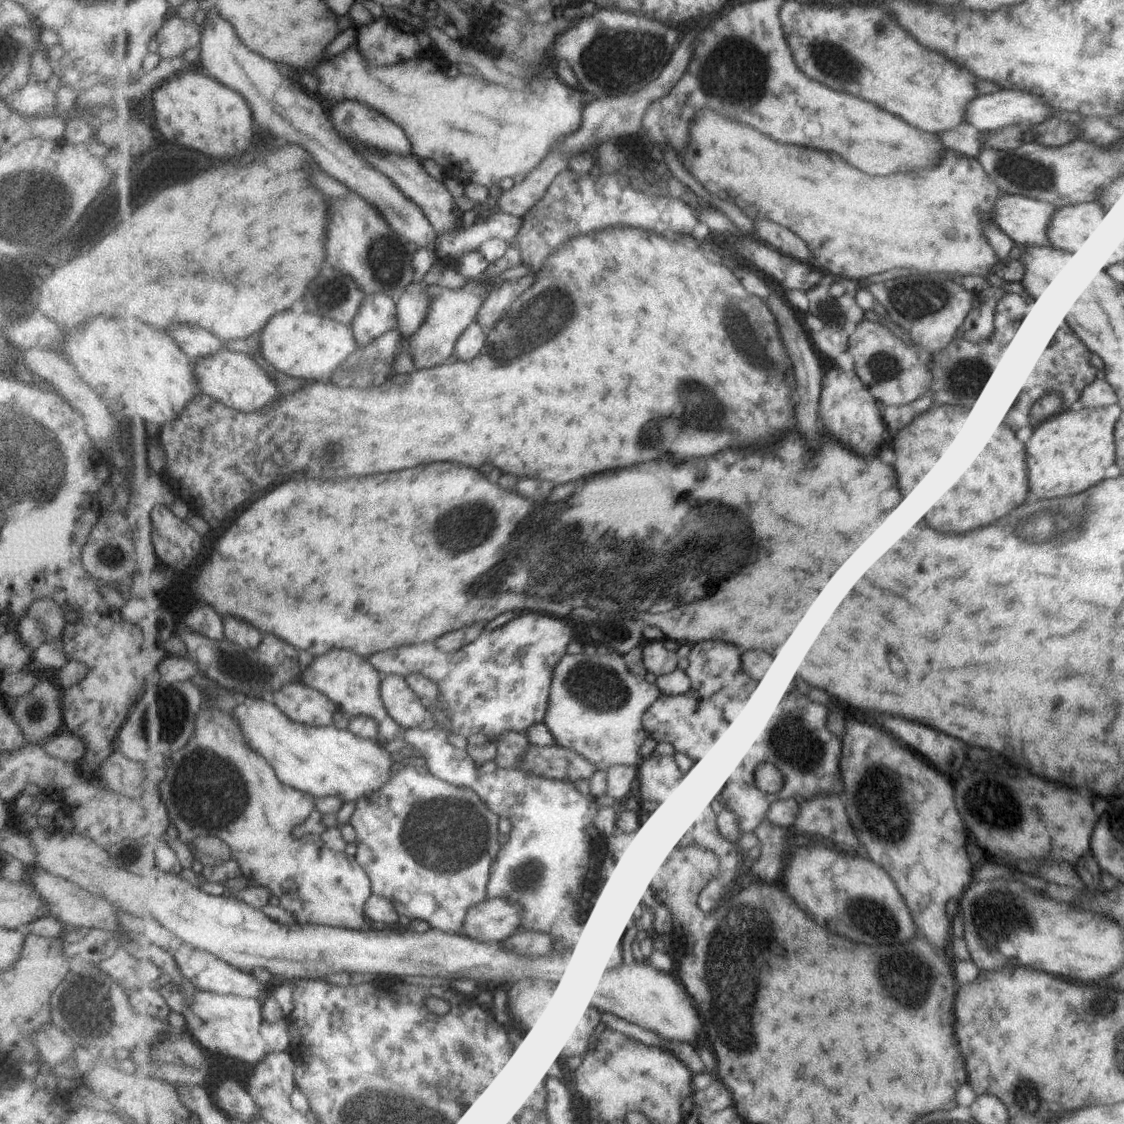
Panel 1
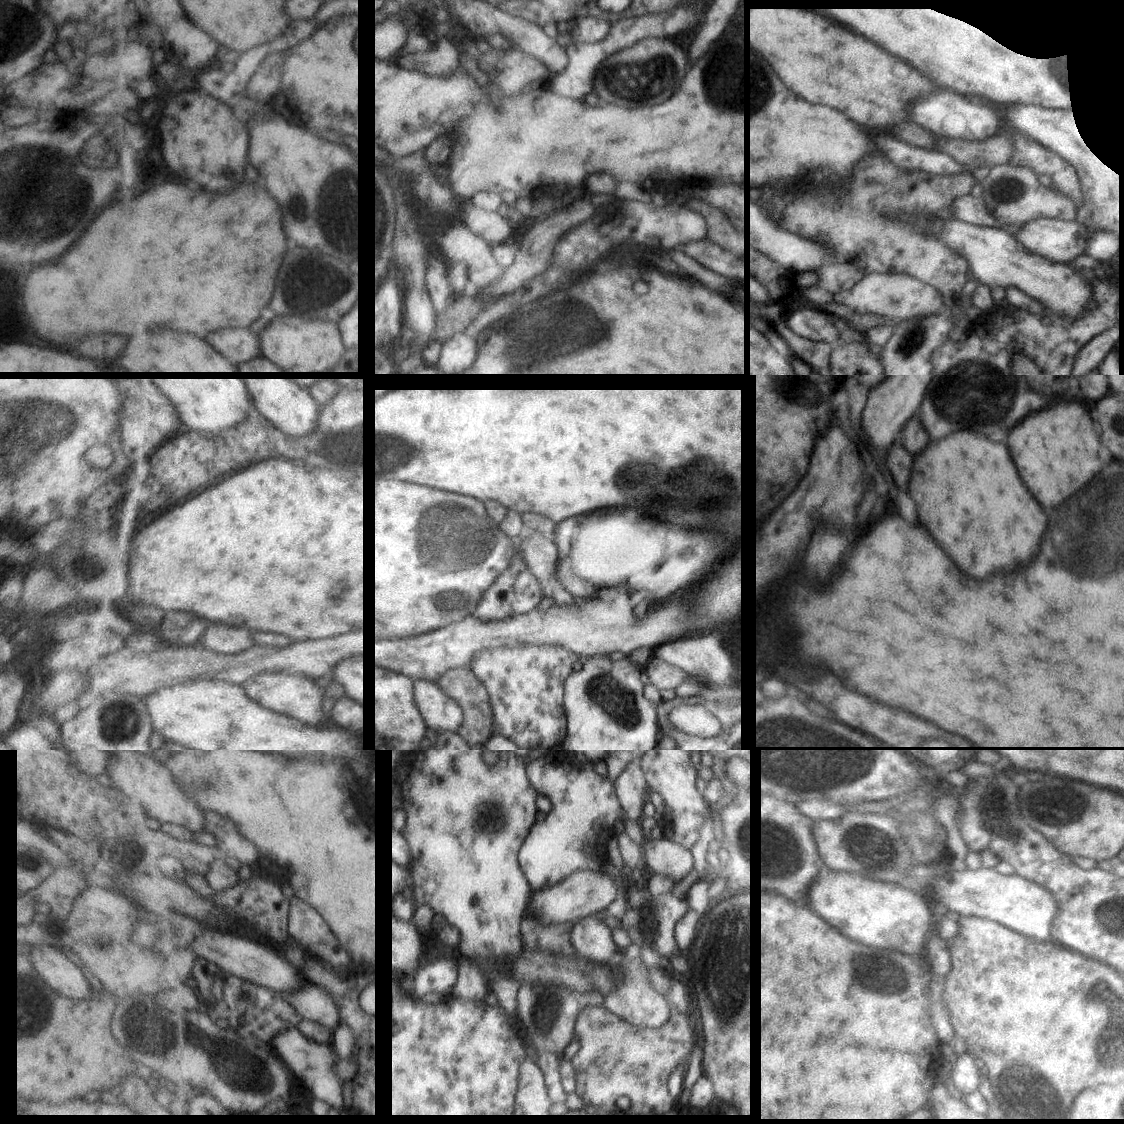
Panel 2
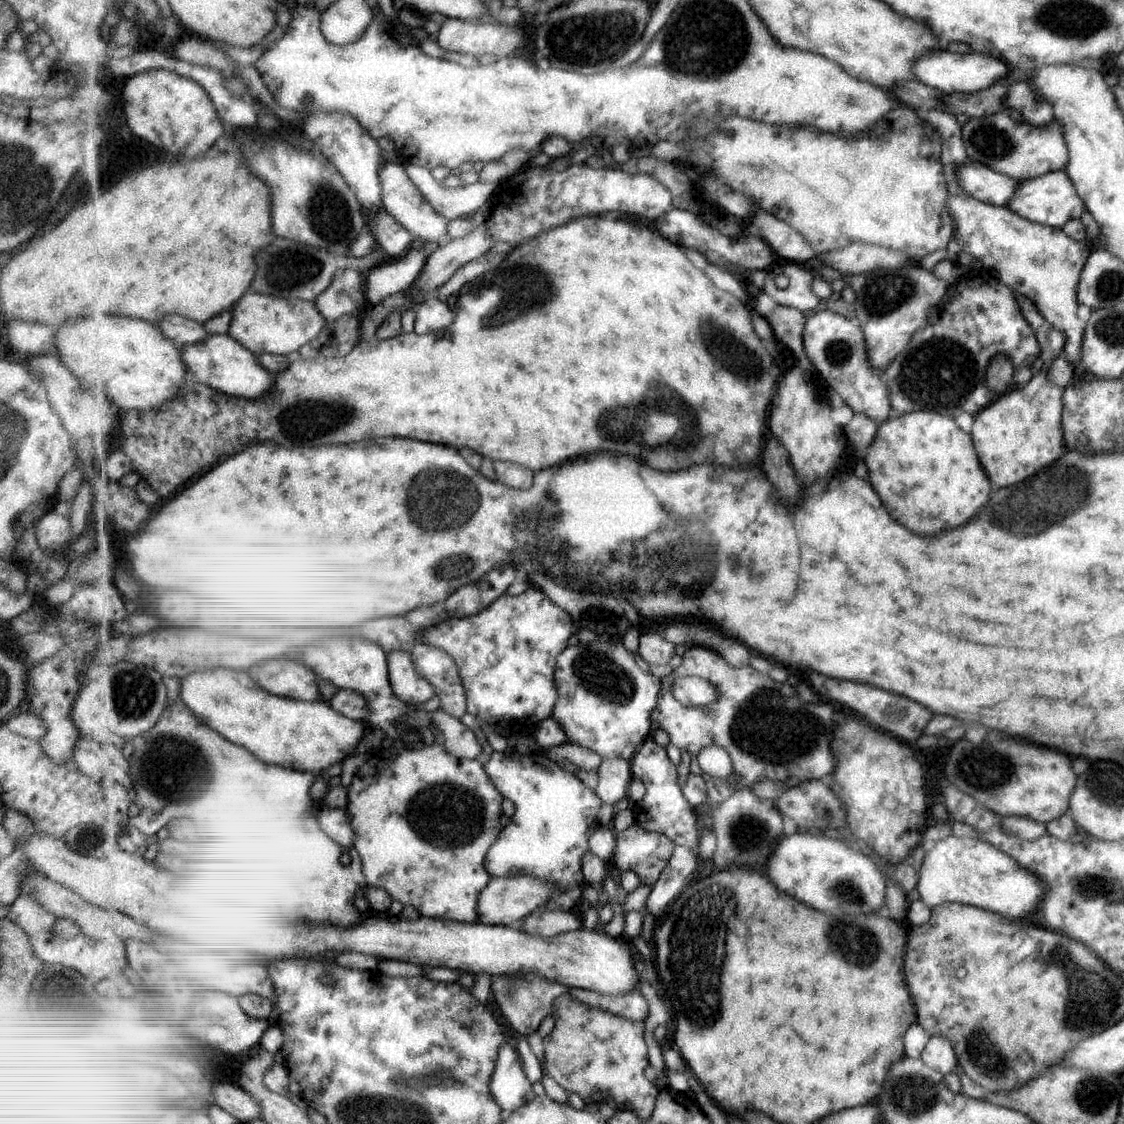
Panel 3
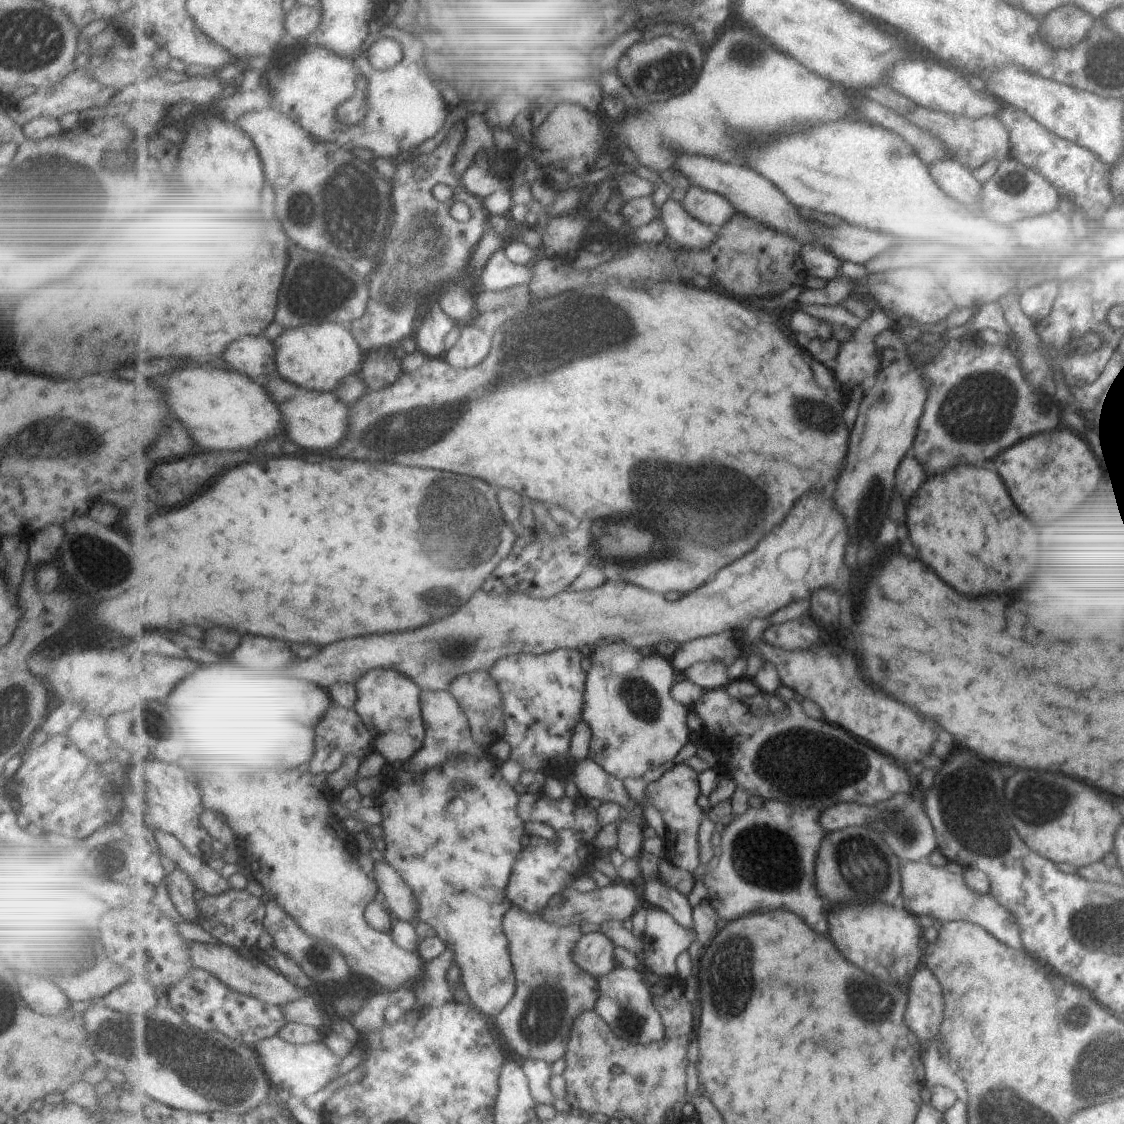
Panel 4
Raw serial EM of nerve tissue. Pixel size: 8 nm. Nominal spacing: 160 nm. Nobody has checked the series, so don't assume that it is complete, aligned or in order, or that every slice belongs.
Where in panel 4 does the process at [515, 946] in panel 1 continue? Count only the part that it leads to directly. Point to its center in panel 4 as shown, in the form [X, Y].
[596, 952]

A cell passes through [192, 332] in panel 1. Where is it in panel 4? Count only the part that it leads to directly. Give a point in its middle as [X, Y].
[254, 356]

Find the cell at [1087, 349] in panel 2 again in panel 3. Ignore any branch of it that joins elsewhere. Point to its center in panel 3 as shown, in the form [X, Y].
[1017, 434]

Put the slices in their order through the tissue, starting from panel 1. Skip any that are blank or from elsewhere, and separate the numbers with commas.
1, 3, 2, 4

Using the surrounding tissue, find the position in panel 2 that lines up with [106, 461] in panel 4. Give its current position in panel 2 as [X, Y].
[110, 446]

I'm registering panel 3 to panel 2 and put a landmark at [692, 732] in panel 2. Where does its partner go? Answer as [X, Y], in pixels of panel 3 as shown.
[691, 703]

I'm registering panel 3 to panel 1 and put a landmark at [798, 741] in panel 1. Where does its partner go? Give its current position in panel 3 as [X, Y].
[774, 725]

